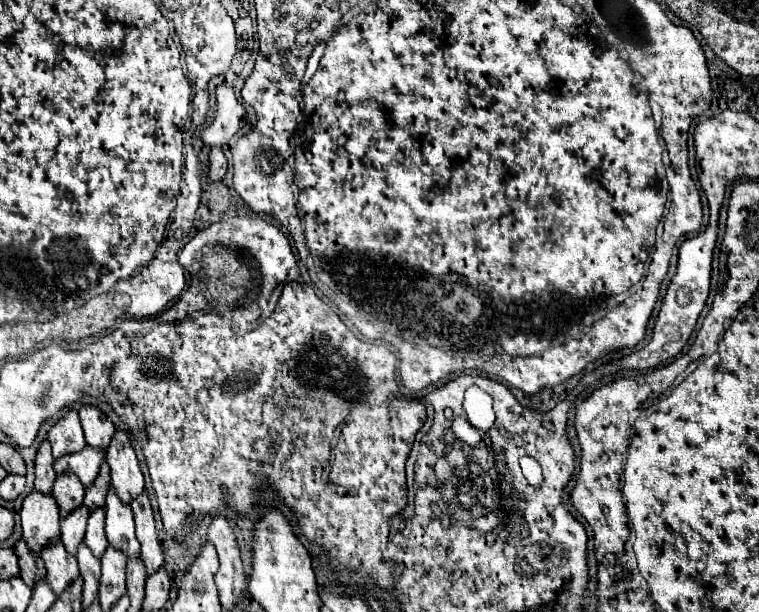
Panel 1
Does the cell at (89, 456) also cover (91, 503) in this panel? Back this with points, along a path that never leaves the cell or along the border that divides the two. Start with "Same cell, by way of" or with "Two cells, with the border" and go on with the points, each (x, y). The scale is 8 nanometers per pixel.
Two cells, with the border (85, 488), (88, 488), (96, 480), (100, 467), (102, 466), (102, 463), (104, 463), (105, 460)

